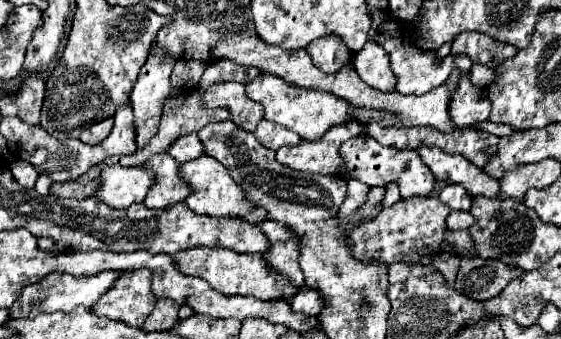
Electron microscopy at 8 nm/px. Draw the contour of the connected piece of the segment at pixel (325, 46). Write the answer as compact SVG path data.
M331 34L313 40L307 46L307 52L315 66L323 72L337 72L343 64L351 60L351 50L343 44L343 40L339 40L339 36Z

